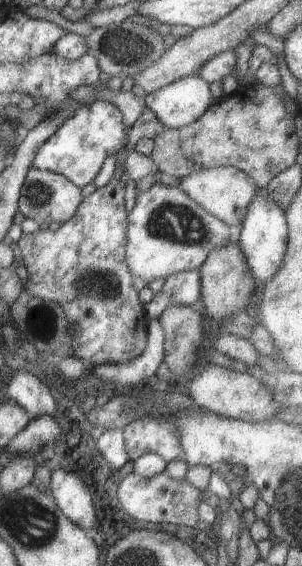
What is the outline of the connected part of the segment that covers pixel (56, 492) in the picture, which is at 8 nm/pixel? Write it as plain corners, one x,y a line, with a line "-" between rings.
62,468
52,470
49,479
49,495
58,509
74,524
84,530
90,530
96,522
94,504
84,482

